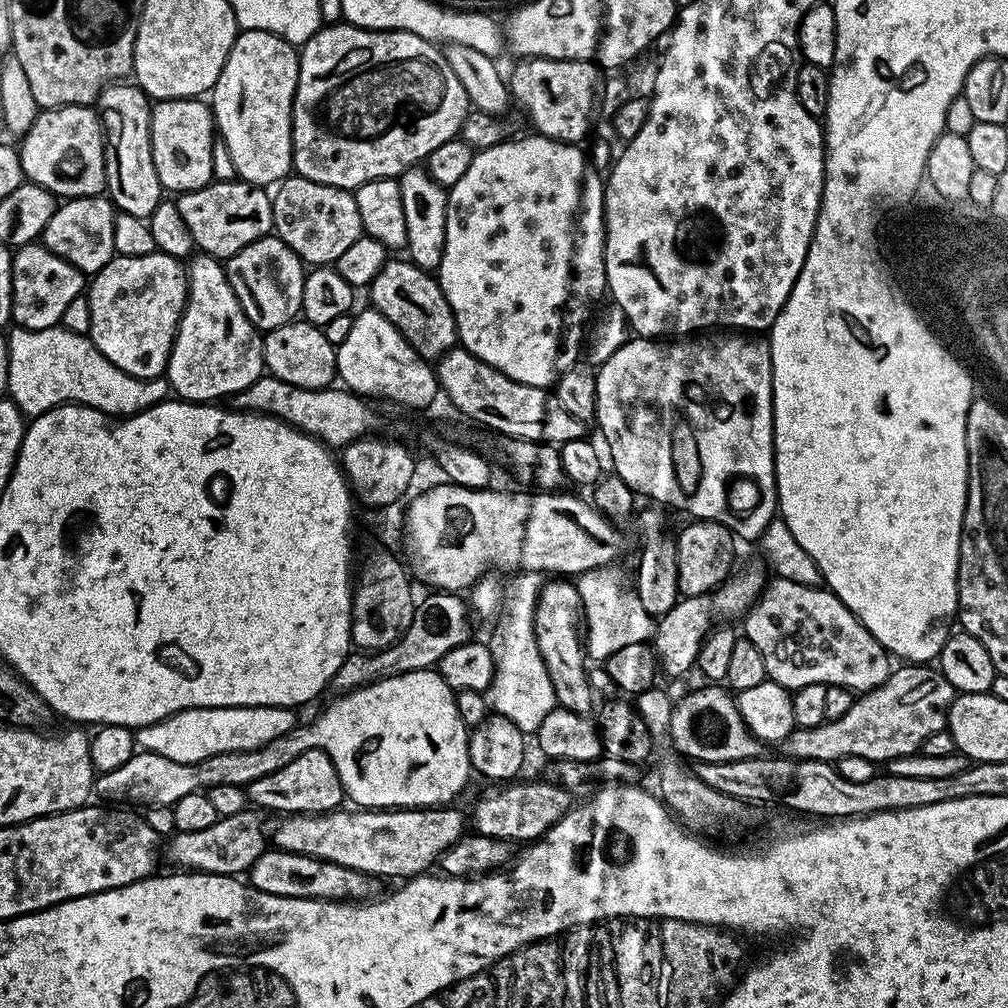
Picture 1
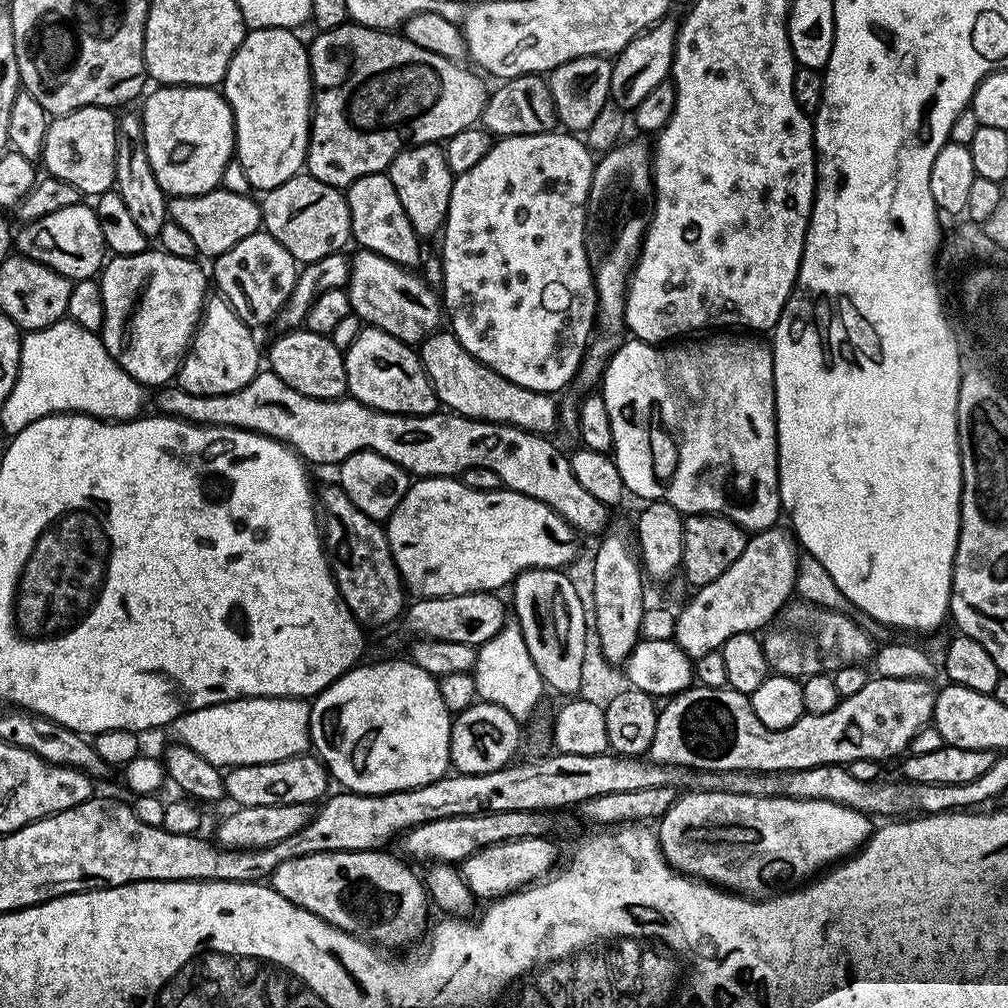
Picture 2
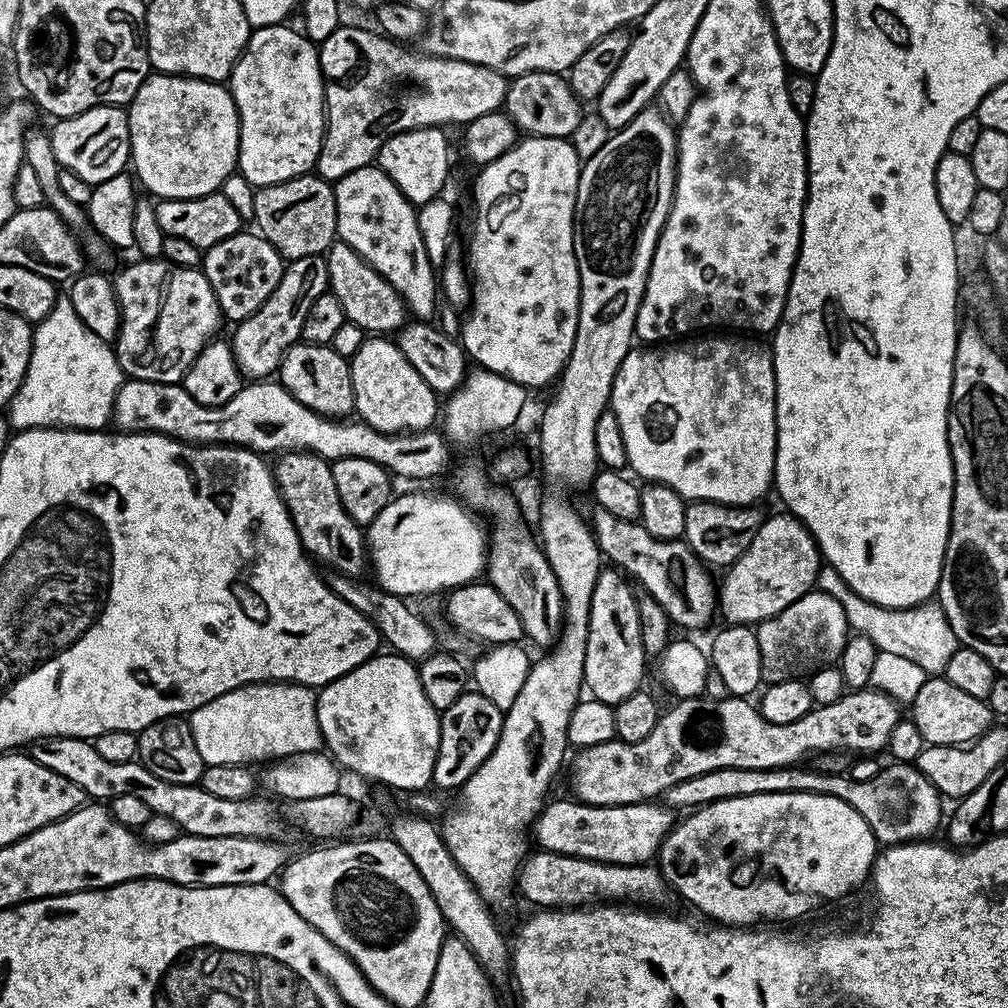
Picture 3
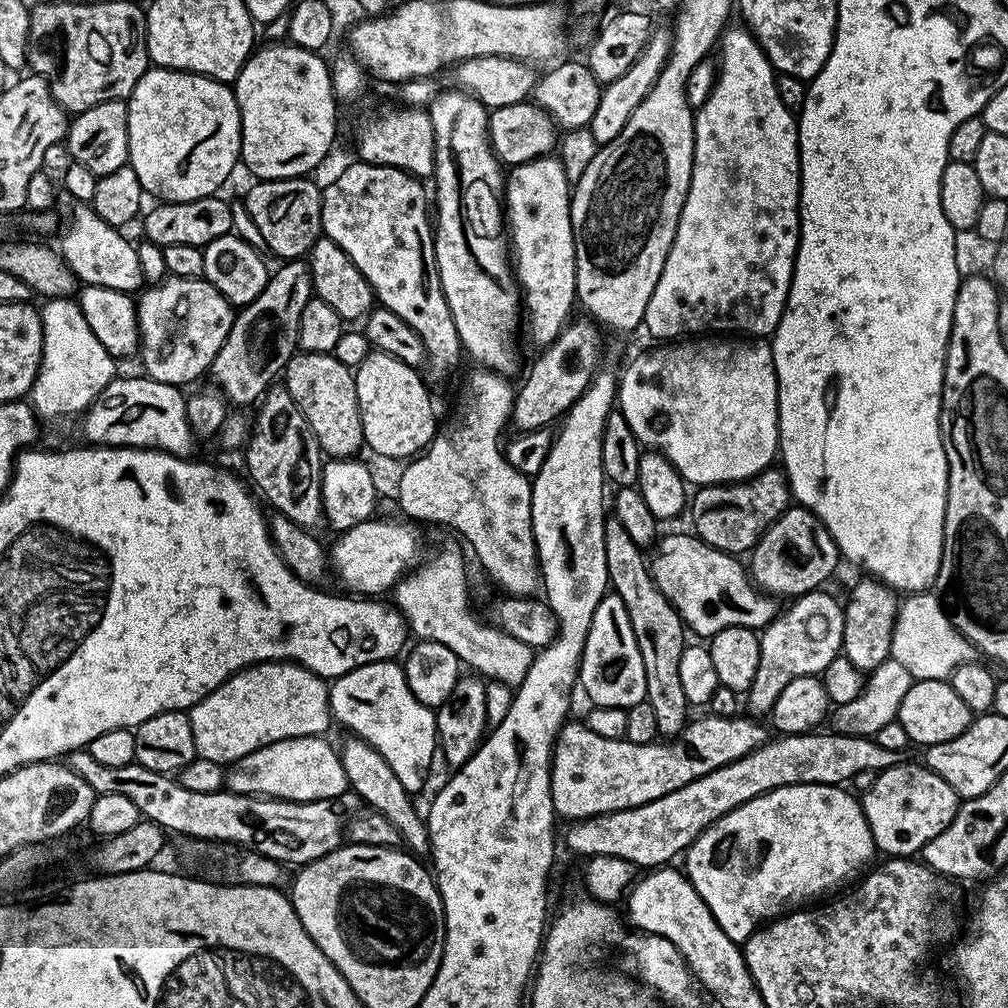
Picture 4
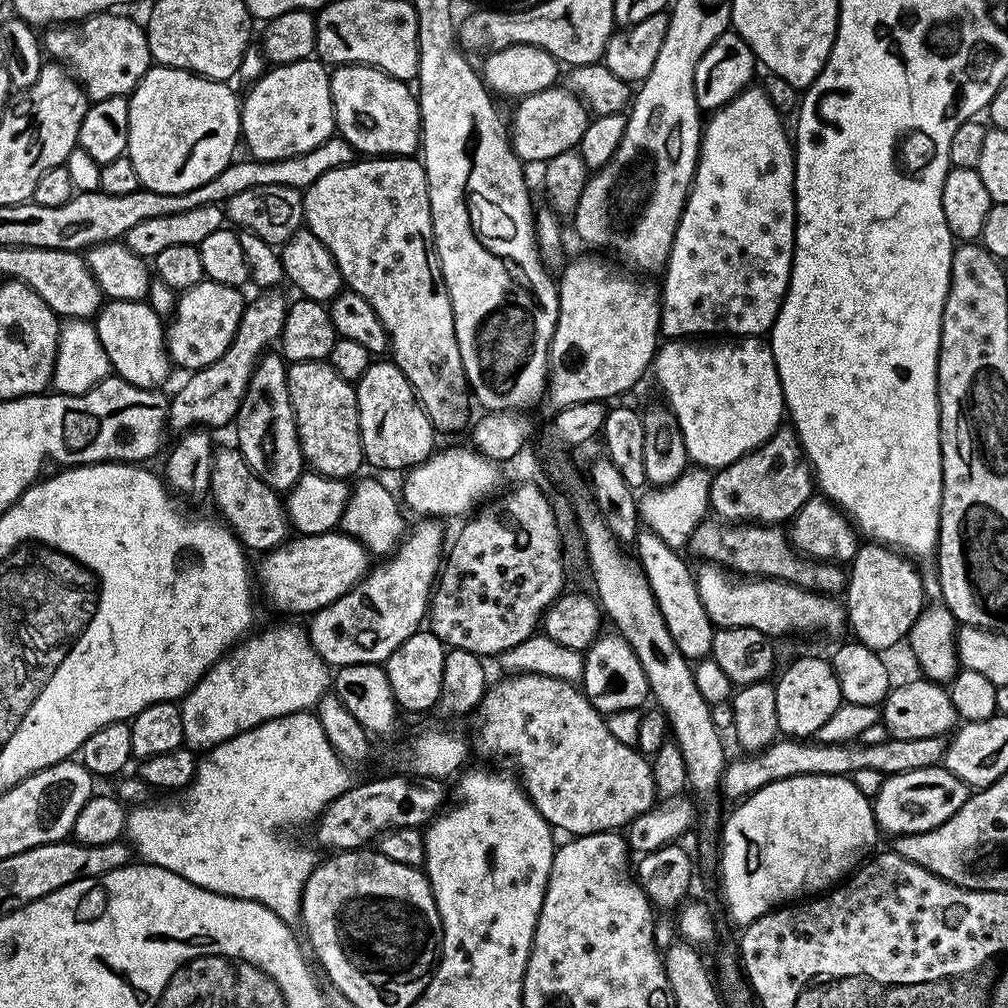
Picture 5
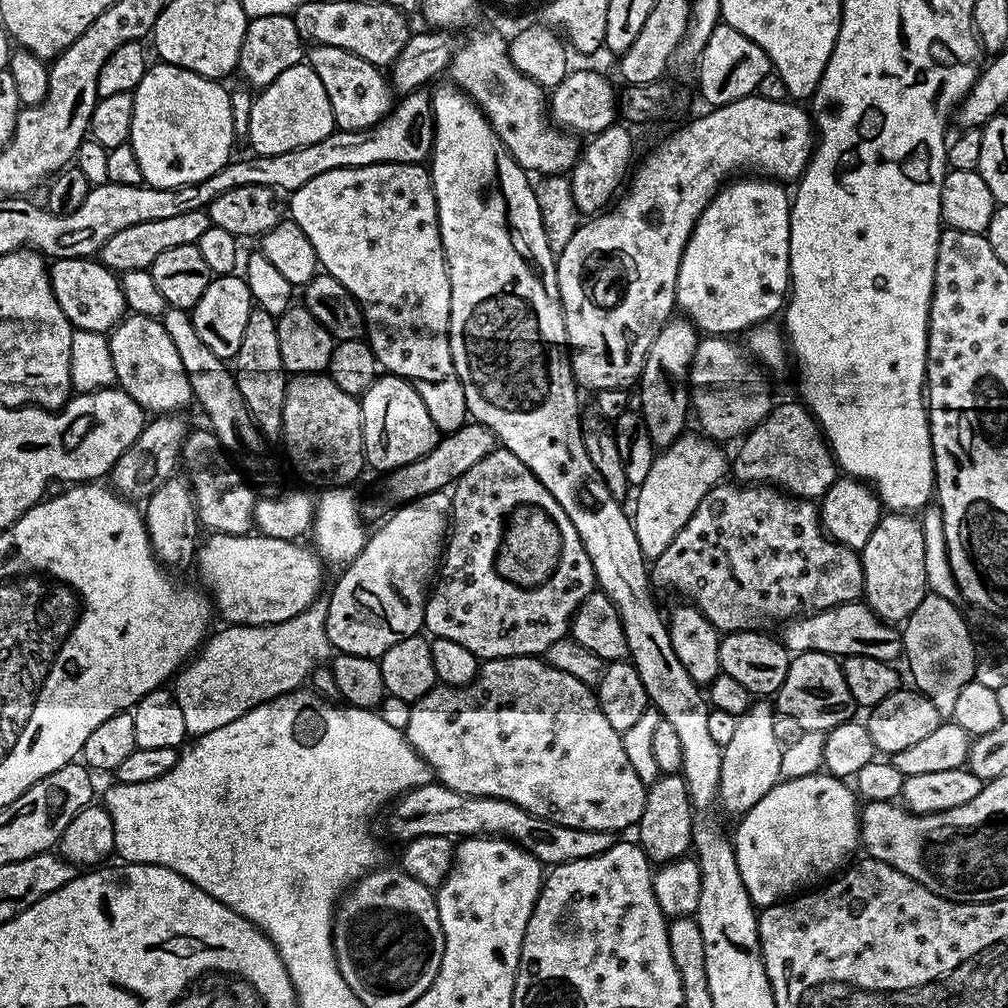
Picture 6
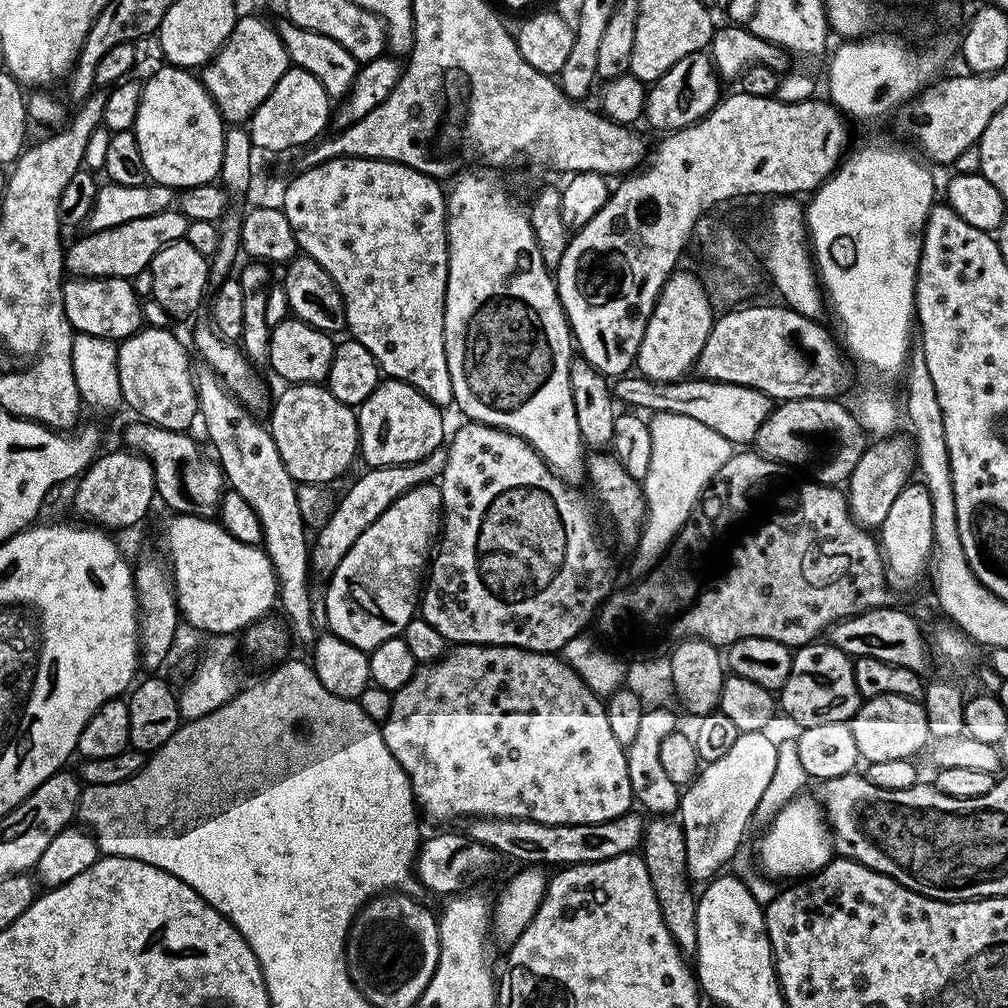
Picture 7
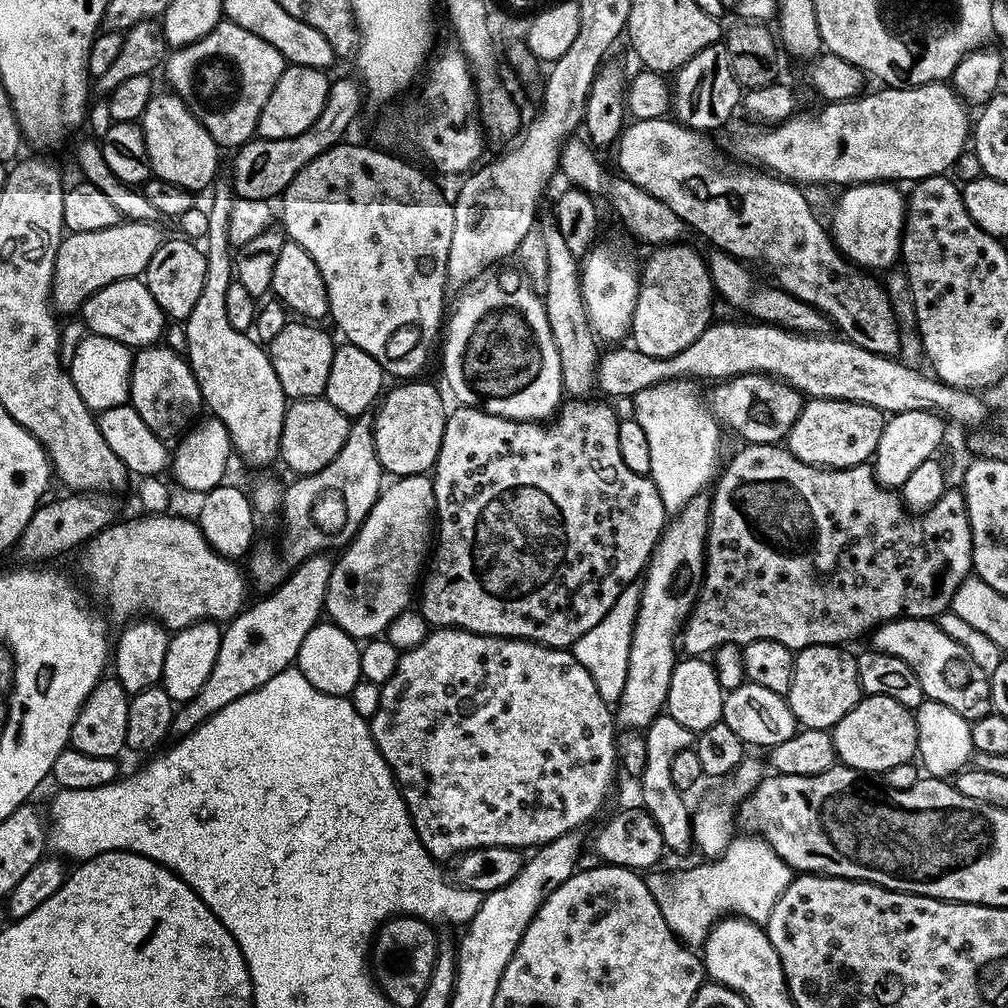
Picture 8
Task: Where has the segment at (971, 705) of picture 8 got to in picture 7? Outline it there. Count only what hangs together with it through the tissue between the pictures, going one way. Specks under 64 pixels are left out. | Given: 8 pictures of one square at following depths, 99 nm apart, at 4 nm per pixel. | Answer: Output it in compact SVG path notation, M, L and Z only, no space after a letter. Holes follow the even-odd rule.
M892 607L872 608L868 612L840 620L830 629L831 643L853 658L873 656L882 662L908 668L911 672L923 673L922 670L927 666L928 658L930 659L930 648L926 643L925 633L920 633L921 625L908 610Z

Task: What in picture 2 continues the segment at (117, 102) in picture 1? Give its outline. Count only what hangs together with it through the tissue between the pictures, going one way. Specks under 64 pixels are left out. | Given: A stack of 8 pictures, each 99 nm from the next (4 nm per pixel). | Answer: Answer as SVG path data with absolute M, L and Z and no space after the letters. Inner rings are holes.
M139 115L123 116L118 120L116 137L116 182L114 191L126 202L126 210L134 217L138 230L150 238L159 237L162 226L168 221L169 197L158 186L154 178L154 170L150 166L150 158L146 158L144 145L144 126Z

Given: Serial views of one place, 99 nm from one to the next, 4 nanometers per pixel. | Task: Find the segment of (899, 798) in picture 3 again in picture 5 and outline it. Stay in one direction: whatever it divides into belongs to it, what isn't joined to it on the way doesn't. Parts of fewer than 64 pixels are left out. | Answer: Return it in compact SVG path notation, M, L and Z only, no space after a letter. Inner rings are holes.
M943 766L922 770L910 770L902 774L885 776L878 794L874 798L876 822L881 833L889 832L892 838L913 836L942 826L962 806L966 806L970 789L962 778L950 774Z

